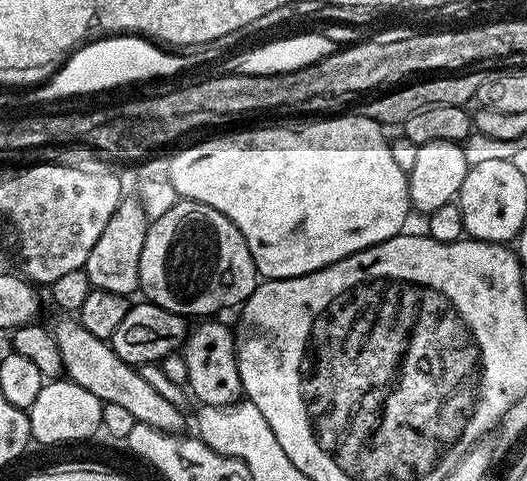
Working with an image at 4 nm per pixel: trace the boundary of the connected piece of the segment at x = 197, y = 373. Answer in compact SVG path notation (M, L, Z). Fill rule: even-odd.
M205 318L200 321L198 328L194 327L185 337L183 355L187 362L187 388L197 399L198 405L210 404L220 408L228 408L230 404L236 404L242 399L241 379L239 378L239 366L237 365L237 341L234 333L225 324L220 324L220 319Z

